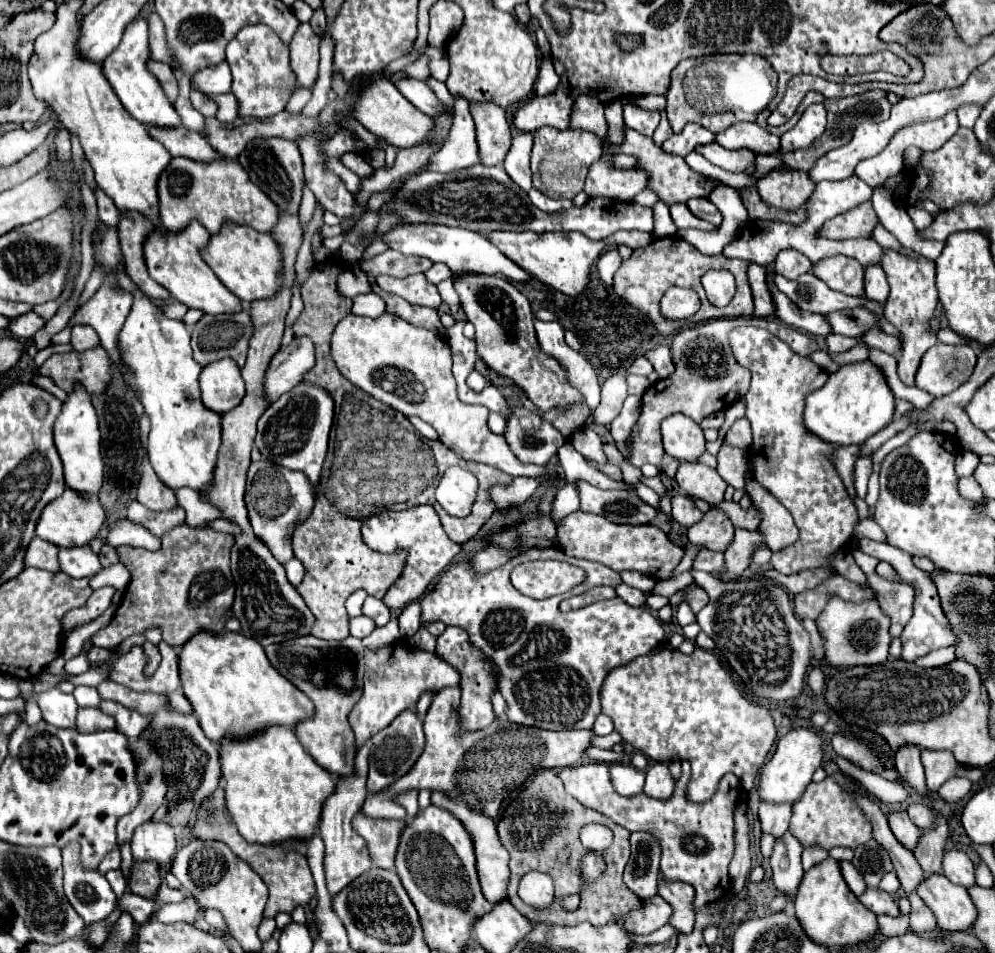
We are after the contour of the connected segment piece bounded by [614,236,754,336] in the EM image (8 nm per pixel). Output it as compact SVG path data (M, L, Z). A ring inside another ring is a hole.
M668 236L668 238L656 238L652 242L652 246L644 246L644 248L636 248L632 252L632 256L628 260L622 262L622 266L618 268L618 272L614 274L614 292L624 298L628 304L632 304L634 308L638 308L640 312L644 312L646 316L650 316L654 320L654 326L660 334L670 336L676 334L680 328L684 326L694 326L694 324L702 324L706 320L718 320L718 318L738 318L738 316L752 316L754 308L752 308L752 288L748 286L748 276L746 270L752 262L740 262L738 258L724 258L724 254L718 256L706 256L702 252L698 252L692 244L684 242L682 238L676 236ZM712 268L726 268L734 274L736 278L736 294L732 298L732 302L726 308L716 308L708 302L704 288L700 284L700 278L706 270ZM672 286L682 286L682 288L690 288L700 296L700 310L690 316L688 320L668 320L662 316L660 312L660 300L664 296L664 292Z

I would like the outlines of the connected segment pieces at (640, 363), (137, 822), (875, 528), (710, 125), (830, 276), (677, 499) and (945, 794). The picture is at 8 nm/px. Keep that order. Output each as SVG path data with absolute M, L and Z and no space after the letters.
M640 356L640 358L636 358L630 366L628 366L628 370L626 370L628 374L640 374L640 376L648 376L650 372L652 372L652 364L644 358L644 356Z
M128 738L128 746L136 758L136 772L142 786L142 800L128 816L122 816L120 822L116 824L118 846L132 840L134 830L152 818L152 814L158 810L158 806L162 806L162 800L166 796L162 760L156 754L154 746L148 740L140 738Z
M872 518L858 522L858 526L856 526L856 538L872 538L872 540L878 540L878 542L886 542L884 530Z
M710 54L710 56L704 56L704 58L688 58L688 60L680 62L680 64L674 68L674 72L672 72L672 84L670 84L668 94L666 94L666 96L668 96L666 112L668 112L670 126L672 126L674 132L680 132L688 122L696 122L696 124L704 126L704 128L710 130L710 132L722 132L722 130L726 130L726 128L730 128L732 124L742 122L742 120L746 120L746 122L754 122L754 120L756 120L756 114L760 114L760 112L762 112L762 110L764 110L764 108L766 108L776 96L777 82L778 75L770 65L770 62L768 62L766 58L762 58L762 56L758 56L758 54Z
M842 254L836 258L824 258L824 262L812 266L812 272L832 290L848 296L864 296L864 268L852 258L844 258Z
M676 494L672 496L672 516L678 524L682 526L694 526L696 522L700 522L700 518L704 516L696 506L694 500L684 496L684 494Z
M952 778L952 780L948 780L940 790L938 790L938 796L944 800L944 802L950 802L950 804L954 804L954 802L958 802L958 800L962 800L968 792L970 792L970 780L966 780L966 778Z

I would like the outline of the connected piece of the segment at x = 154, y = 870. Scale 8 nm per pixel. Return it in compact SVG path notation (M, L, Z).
M134 862L132 878L130 878L132 894L144 896L144 898L154 898L154 892L160 886L160 882L162 882L162 878L160 878L156 862Z

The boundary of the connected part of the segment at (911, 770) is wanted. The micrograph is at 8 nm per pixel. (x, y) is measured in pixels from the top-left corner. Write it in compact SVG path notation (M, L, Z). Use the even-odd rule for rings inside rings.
M904 746L896 752L896 770L924 800L932 800L932 794L924 782L920 750L916 746Z

